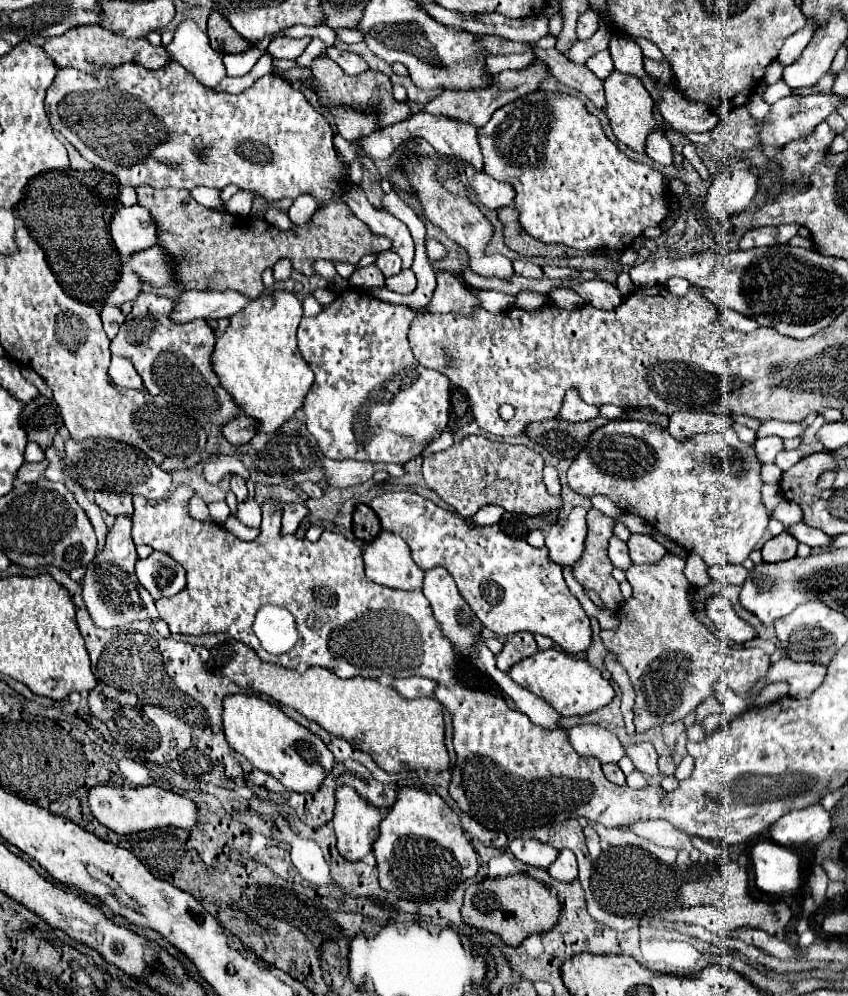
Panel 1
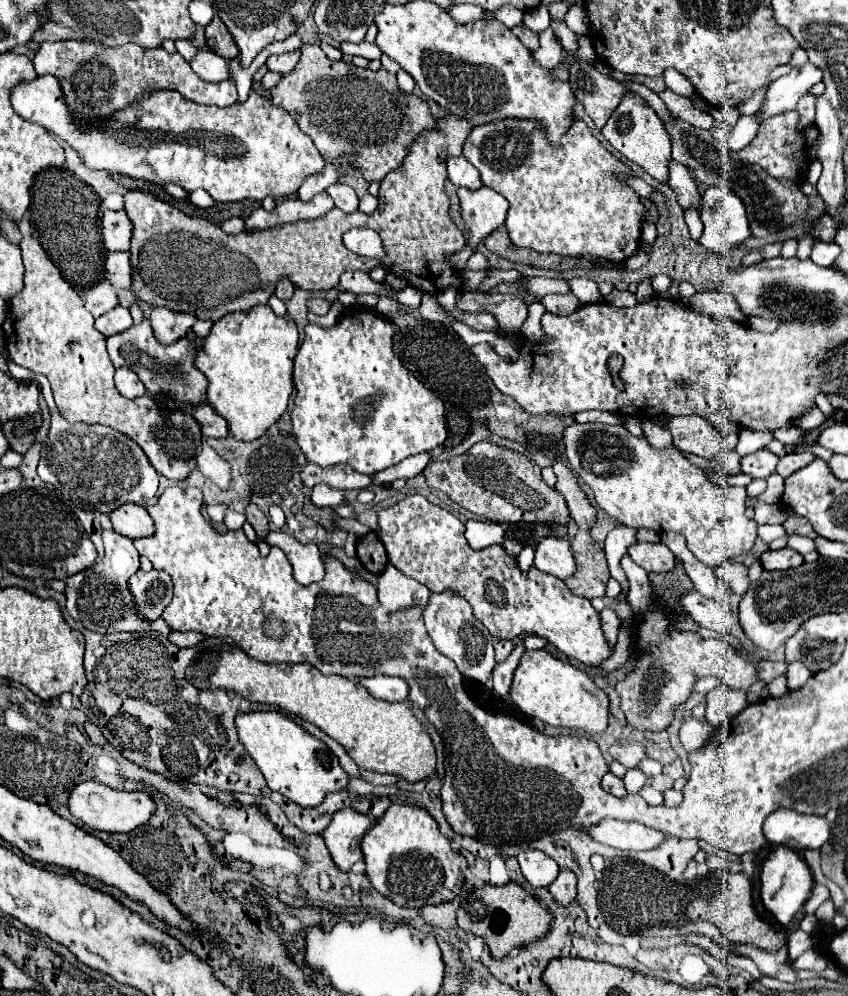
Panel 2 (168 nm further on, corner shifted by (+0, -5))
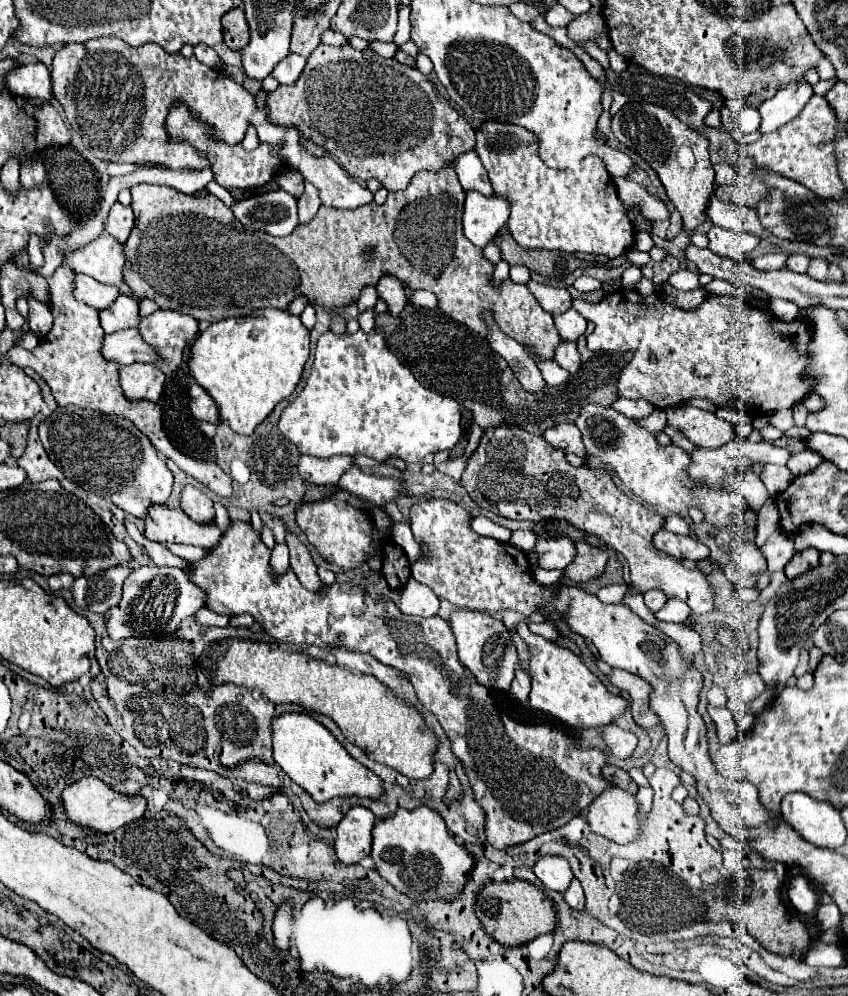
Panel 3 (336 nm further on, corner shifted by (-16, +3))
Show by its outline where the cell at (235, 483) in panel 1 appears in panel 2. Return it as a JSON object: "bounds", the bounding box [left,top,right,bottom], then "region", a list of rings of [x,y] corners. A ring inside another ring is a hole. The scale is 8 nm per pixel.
{"bounds":[246,505,270,541],"region":[[[248,505],[246,507],[246,521],[256,529],[256,535],[258,535],[258,539],[260,541],[264,541],[266,539],[266,535],[270,533],[270,521],[268,521],[268,517],[256,507],[256,505]]]}

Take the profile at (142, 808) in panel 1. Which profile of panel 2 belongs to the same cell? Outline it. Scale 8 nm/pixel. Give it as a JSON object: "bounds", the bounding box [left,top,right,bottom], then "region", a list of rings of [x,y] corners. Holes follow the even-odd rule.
{"bounds":[68,781,156,833],"region":[[[84,781],[70,791],[68,809],[90,829],[106,833],[130,833],[134,827],[148,823],[156,809],[156,803],[142,791],[116,791],[96,781]]]}

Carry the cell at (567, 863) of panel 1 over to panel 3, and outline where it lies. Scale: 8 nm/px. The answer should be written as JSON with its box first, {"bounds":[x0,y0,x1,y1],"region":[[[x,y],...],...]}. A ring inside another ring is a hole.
{"bounds":[564,877,584,909],"region":[[[576,877],[572,879],[570,887],[566,889],[564,899],[566,899],[566,903],[570,903],[572,909],[584,909],[584,889]]]}

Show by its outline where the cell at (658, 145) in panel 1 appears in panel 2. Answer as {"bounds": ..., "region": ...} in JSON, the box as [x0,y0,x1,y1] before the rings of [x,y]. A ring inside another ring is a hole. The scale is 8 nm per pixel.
{"bounds":[668,161,702,213],"region":[[[676,161],[670,163],[670,181],[668,181],[668,185],[676,193],[678,205],[682,207],[684,213],[688,209],[700,209],[702,195],[698,191],[698,185],[690,177],[690,171],[686,167],[682,167],[680,163],[676,163]]]}

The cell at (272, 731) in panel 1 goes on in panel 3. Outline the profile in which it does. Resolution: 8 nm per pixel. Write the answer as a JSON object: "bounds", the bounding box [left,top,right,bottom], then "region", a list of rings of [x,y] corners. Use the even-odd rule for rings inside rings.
{"bounds":[272,713,382,803],"region":[[[282,713],[272,719],[272,745],[274,761],[282,771],[298,783],[316,803],[330,801],[334,797],[372,797],[382,795],[382,781],[342,747],[342,743],[316,719],[304,713]]]}

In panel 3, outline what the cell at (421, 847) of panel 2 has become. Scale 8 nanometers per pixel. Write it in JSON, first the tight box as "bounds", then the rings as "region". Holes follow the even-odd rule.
{"bounds":[370,805,476,901],"region":[[[426,805],[412,811],[400,807],[392,817],[378,821],[372,829],[370,855],[376,863],[376,871],[412,901],[458,899],[476,863],[474,855],[454,841],[454,835],[446,829],[442,815]]]}

